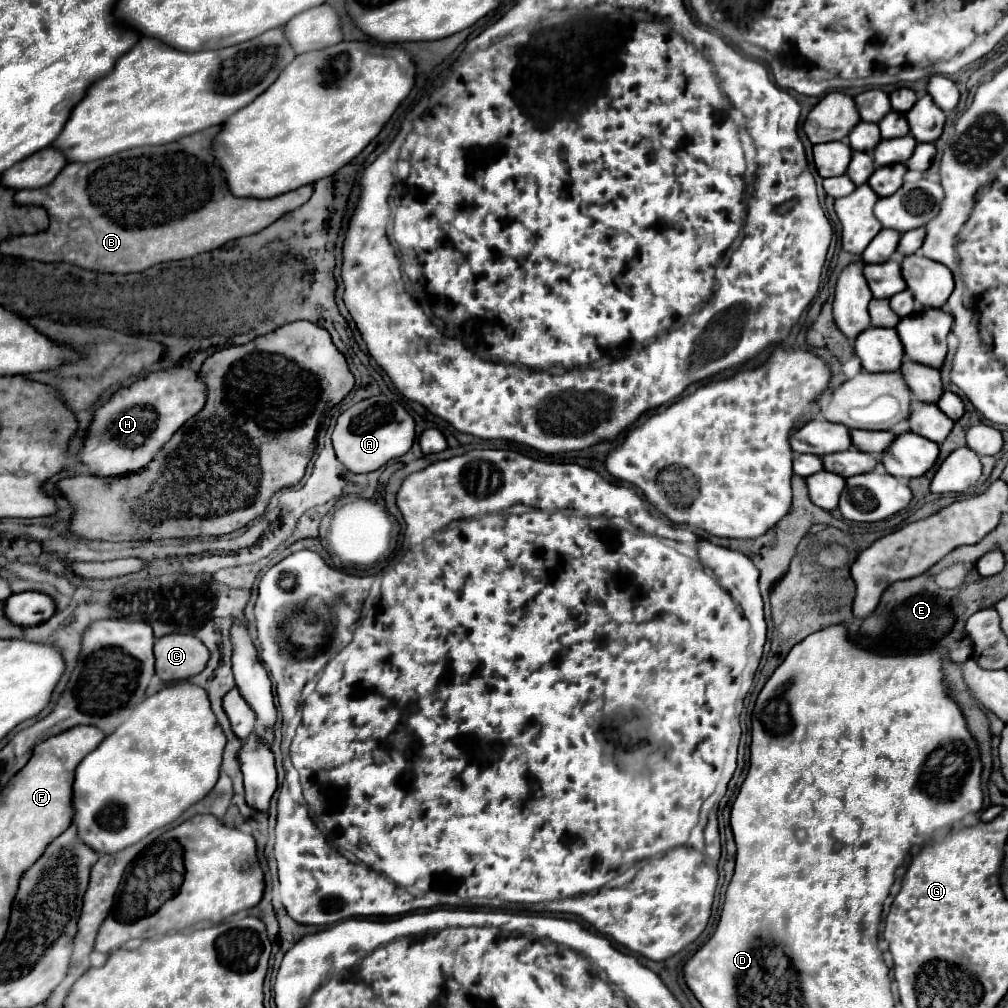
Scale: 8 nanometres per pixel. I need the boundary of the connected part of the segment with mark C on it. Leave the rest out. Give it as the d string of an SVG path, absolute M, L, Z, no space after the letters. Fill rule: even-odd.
M164 635L154 645L156 673L162 681L182 681L206 667L208 649L194 635Z

